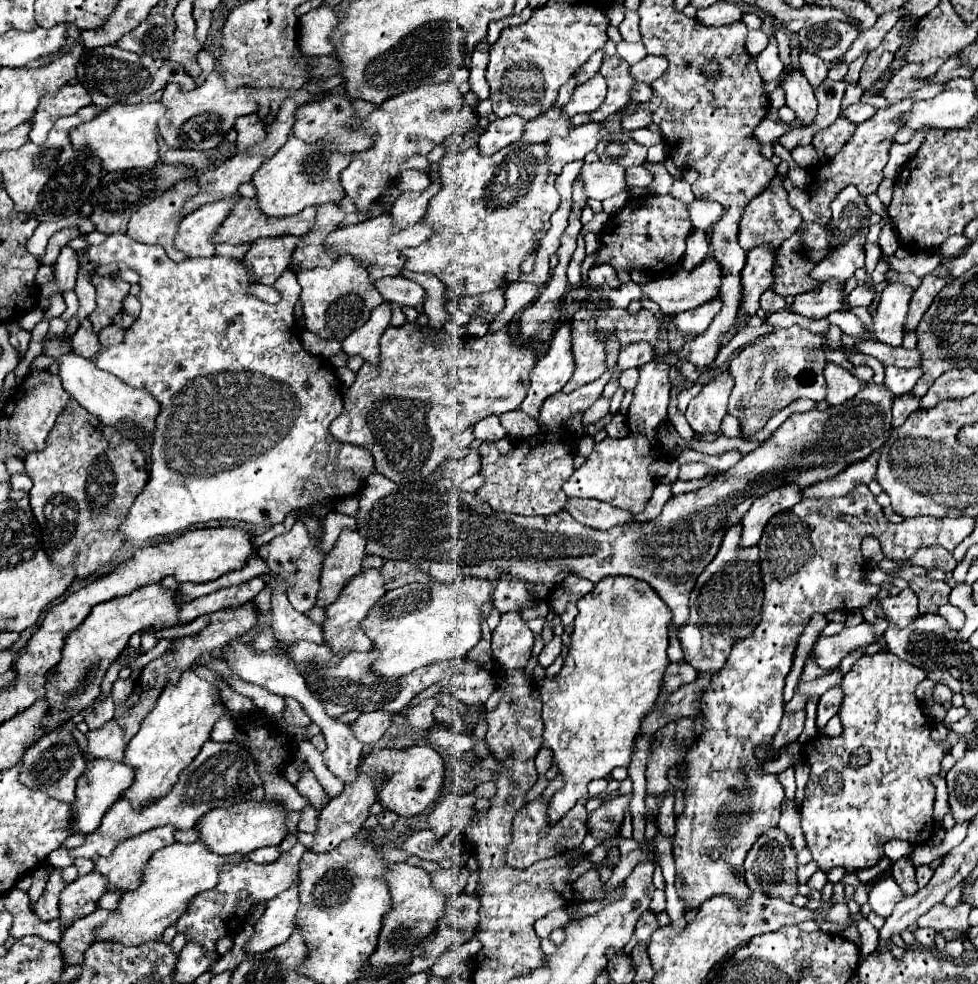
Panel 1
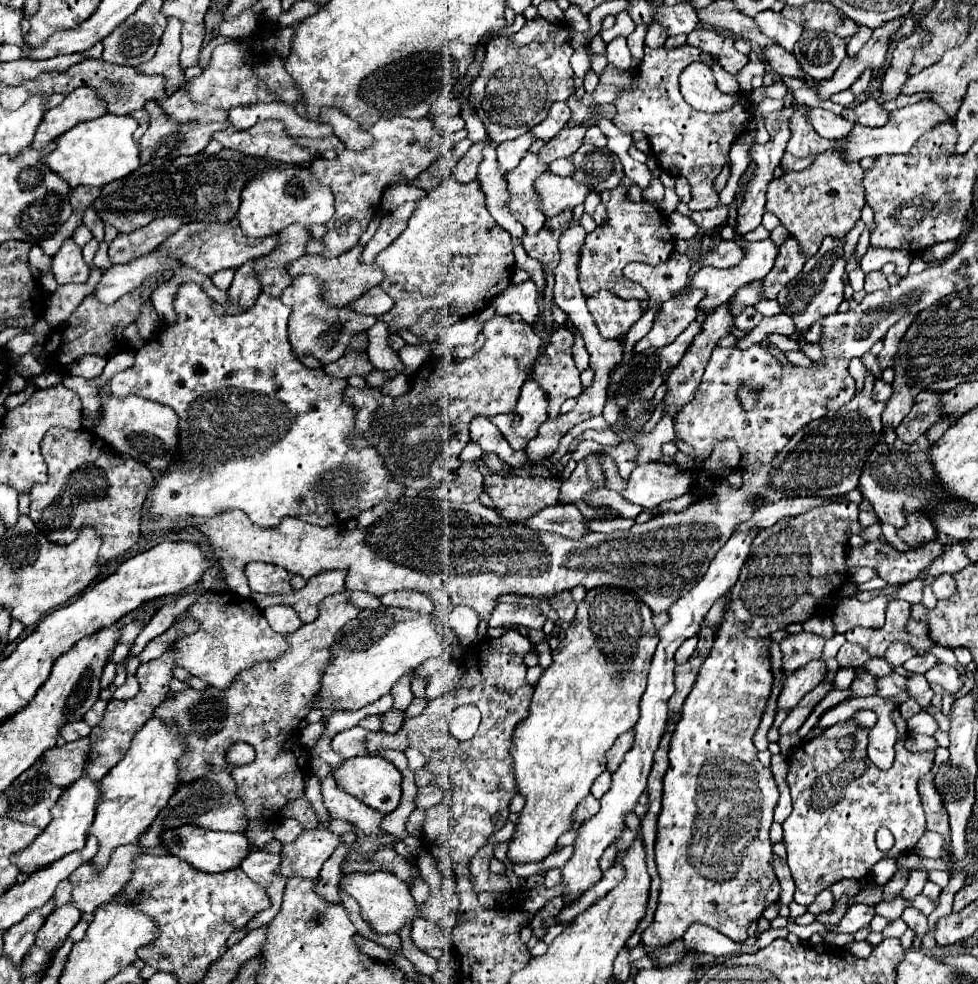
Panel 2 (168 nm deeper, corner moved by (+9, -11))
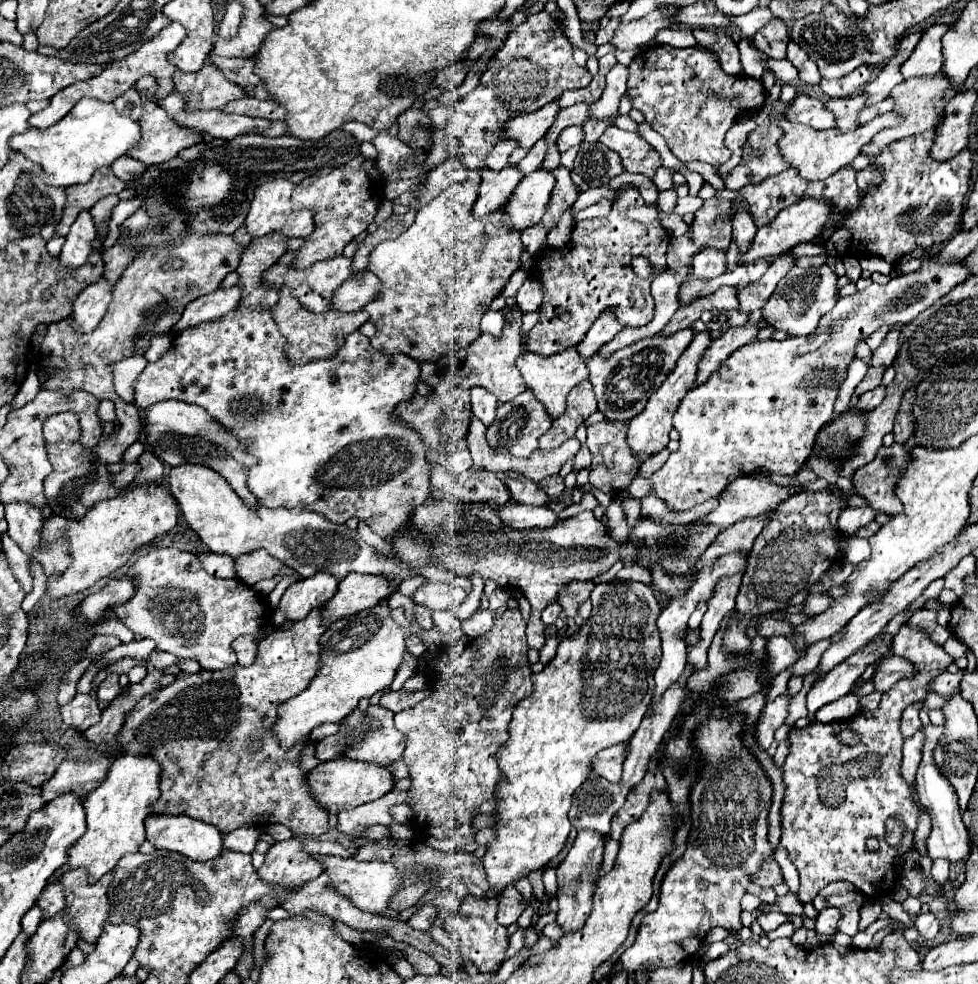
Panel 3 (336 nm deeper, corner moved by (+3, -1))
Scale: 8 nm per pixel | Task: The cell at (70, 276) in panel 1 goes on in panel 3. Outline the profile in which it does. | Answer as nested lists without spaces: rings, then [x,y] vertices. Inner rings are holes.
[[[82,211],[78,219],[72,223],[70,233],[66,235],[66,243],[62,247],[62,253],[58,255],[58,261],[62,261],[66,269],[76,271],[94,253],[94,247],[92,247],[94,239],[96,239],[94,221],[88,211]]]

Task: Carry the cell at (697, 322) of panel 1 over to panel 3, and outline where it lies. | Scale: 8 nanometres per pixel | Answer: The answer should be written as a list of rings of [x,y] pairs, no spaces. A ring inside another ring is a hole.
[[[690,327],[690,329],[678,331],[670,337],[656,335],[656,337],[644,339],[644,341],[638,341],[638,343],[626,347],[626,349],[620,349],[618,353],[614,353],[608,359],[602,359],[598,355],[590,357],[590,361],[586,361],[586,365],[588,365],[588,371],[590,371],[590,381],[594,385],[596,399],[598,399],[598,409],[612,421],[628,421],[634,415],[638,415],[644,409],[650,393],[654,393],[654,389],[658,389],[658,385],[662,385],[664,379],[668,377],[668,373],[674,369],[678,357],[690,345],[692,335],[694,335],[694,329]],[[622,379],[632,379],[632,383],[640,385],[640,397],[636,401],[628,401],[628,399],[624,399],[622,393],[616,391],[616,385]],[[612,397],[614,397],[614,401],[610,401]]]

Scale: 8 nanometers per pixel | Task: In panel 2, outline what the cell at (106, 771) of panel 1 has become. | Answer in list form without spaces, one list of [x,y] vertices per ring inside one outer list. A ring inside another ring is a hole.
[[[80,777],[76,783],[72,783],[70,787],[66,787],[60,795],[60,799],[56,801],[56,805],[52,807],[52,821],[50,825],[24,849],[18,851],[10,857],[10,861],[20,869],[20,873],[32,875],[48,865],[52,865],[54,861],[62,859],[64,855],[72,853],[72,851],[80,851],[86,845],[86,833],[88,827],[94,821],[94,807],[96,807],[96,799],[100,797],[98,793],[98,783],[88,779],[88,777]]]

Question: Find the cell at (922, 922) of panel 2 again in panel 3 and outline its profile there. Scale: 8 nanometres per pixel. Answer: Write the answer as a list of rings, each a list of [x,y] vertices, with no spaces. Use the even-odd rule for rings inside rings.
[[[920,913],[914,921],[914,927],[920,931],[922,935],[922,941],[932,941],[936,937],[936,933],[940,931],[940,923],[936,919],[934,913]]]

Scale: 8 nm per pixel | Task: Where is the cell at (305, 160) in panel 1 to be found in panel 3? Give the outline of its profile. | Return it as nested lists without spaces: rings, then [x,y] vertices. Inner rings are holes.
[[[274,179],[270,183],[264,183],[256,187],[254,199],[250,203],[250,211],[246,217],[246,229],[252,237],[264,237],[274,231],[282,231],[288,237],[308,237],[314,231],[314,209],[298,207],[292,201],[292,191],[296,189],[294,183]]]

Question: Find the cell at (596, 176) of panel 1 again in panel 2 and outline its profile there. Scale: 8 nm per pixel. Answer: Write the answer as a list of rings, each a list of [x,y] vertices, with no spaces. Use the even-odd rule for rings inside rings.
[[[544,171],[534,183],[534,191],[540,197],[540,211],[550,219],[564,211],[564,207],[576,207],[584,203],[592,189],[576,183],[572,177],[558,177],[550,171]]]

